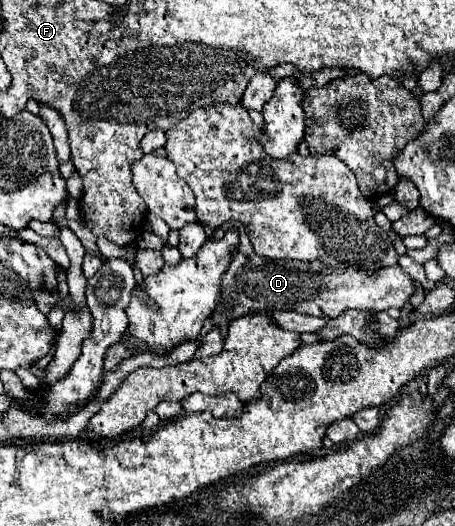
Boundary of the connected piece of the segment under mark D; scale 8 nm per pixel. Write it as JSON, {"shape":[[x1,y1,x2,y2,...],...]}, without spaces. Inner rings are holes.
{"shape":[[242,229,240,249,232,261,232,269,224,275,224,295,232,299,222,313,212,317,212,325,226,333,230,321,250,313,272,313,272,311,300,311,308,315,338,317,344,309,358,311,386,311,390,307,404,307,414,293,414,281,402,271,402,267,386,267,372,275,352,267,328,267,324,263,296,263,290,259,274,261,254,253,252,243],[236,305,244,305,234,309],[230,309,230,311,228,311]]}

